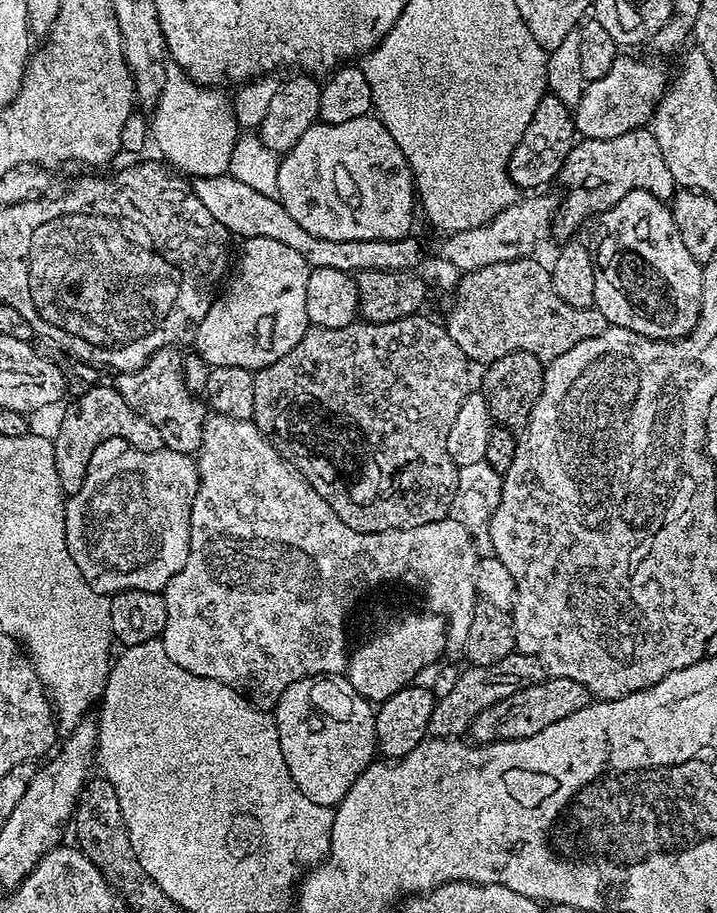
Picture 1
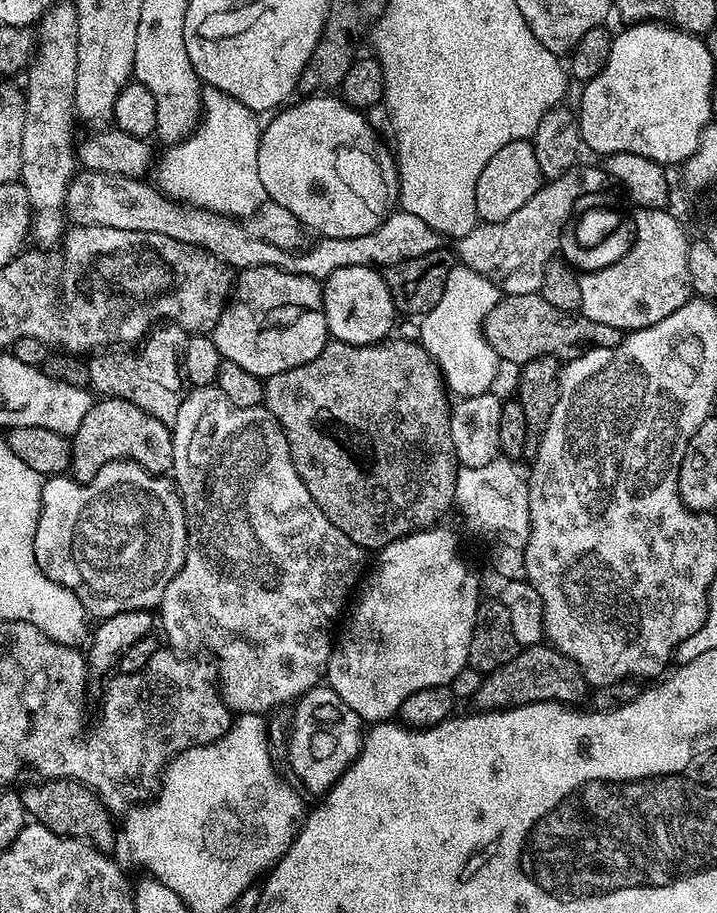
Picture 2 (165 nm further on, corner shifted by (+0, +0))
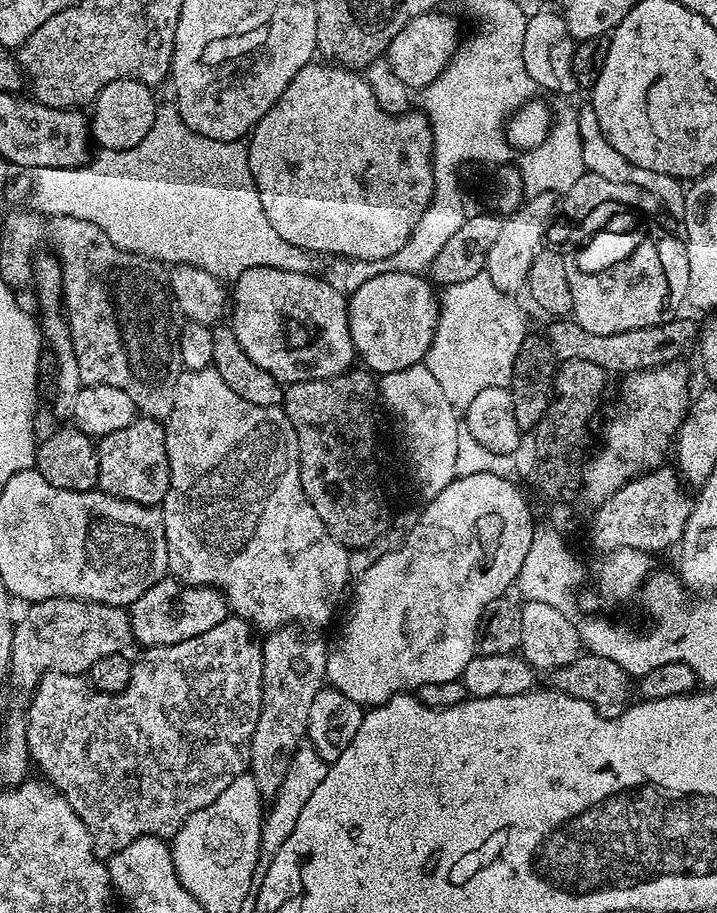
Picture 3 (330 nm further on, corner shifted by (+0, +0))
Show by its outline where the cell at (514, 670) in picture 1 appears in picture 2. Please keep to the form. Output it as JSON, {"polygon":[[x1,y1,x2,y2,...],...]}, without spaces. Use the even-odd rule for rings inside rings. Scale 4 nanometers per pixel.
{"polygon":[[547,643,529,644,521,647,520,653,510,662,498,666,483,677,472,696,473,709,490,712,505,708,519,708,522,704,543,704,561,702,572,704,590,691,590,685,584,679,574,661]]}

